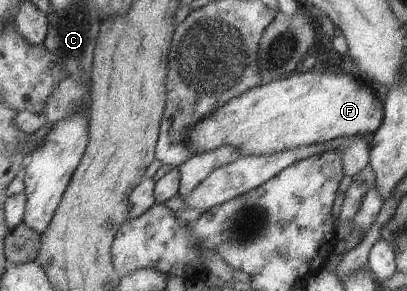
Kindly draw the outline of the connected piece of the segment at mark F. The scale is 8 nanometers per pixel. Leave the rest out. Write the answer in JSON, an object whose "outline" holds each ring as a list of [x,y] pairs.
{"outline":[[[314,69],[296,70],[283,79],[276,79],[267,85],[258,85],[246,92],[228,100],[202,118],[186,136],[186,144],[192,148],[194,154],[212,152],[221,146],[234,146],[240,150],[240,156],[258,156],[276,154],[300,146],[325,143],[328,140],[356,134],[372,134],[380,128],[384,116],[385,102],[383,102],[368,84],[360,82],[348,72],[316,72]]]}

